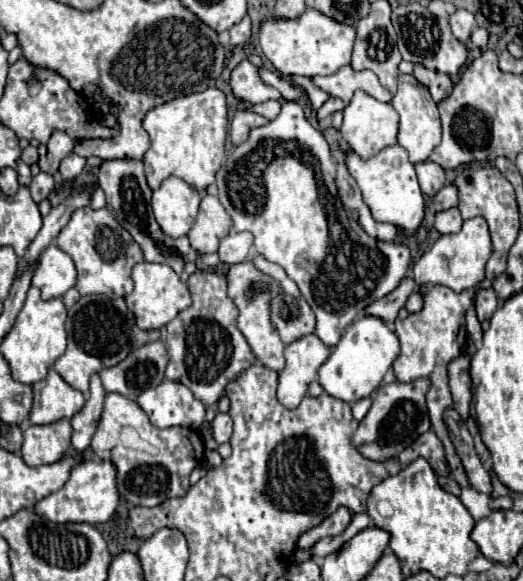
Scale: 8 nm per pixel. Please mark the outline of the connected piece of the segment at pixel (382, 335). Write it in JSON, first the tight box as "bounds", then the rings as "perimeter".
{"bounds":[319,317,399,403],"perimeter":[[[361,317],[351,323],[331,357],[319,369],[319,383],[327,395],[341,399],[345,403],[355,403],[363,397],[369,397],[381,383],[383,375],[389,371],[393,361],[399,355],[397,335],[387,329],[387,325],[377,317]]]}

